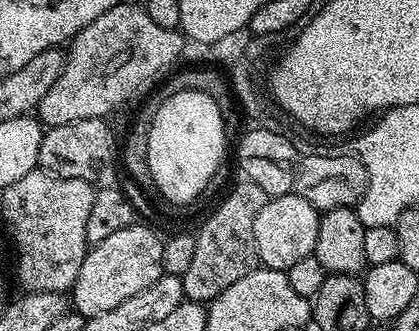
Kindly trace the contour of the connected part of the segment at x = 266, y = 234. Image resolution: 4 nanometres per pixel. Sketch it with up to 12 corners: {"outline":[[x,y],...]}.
{"outline":[[289,192],[255,218],[257,259],[288,273],[313,255],[322,213]]}

